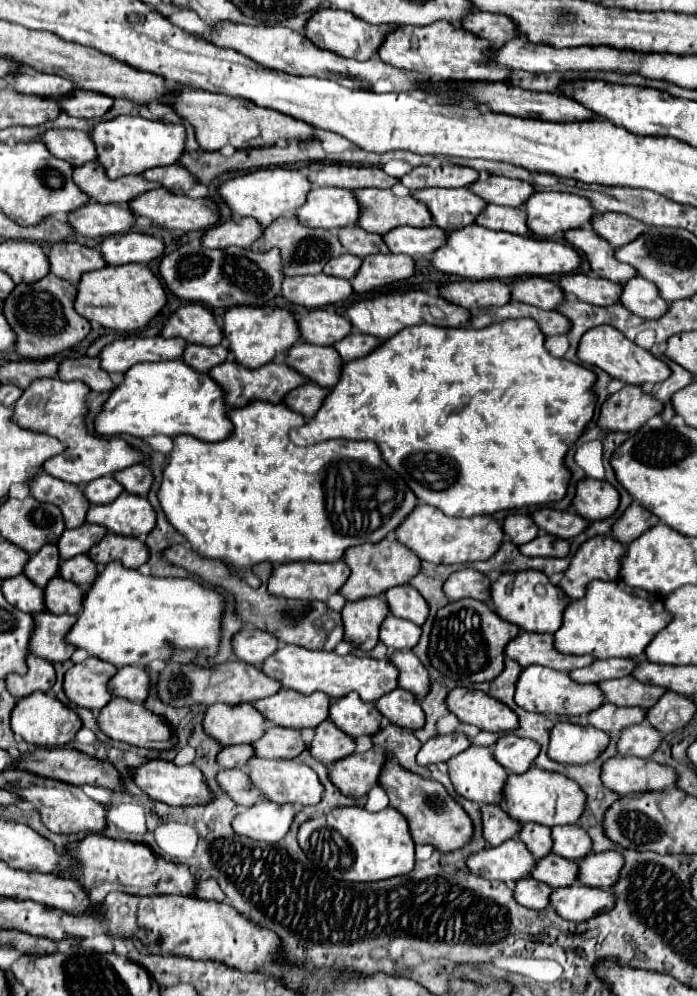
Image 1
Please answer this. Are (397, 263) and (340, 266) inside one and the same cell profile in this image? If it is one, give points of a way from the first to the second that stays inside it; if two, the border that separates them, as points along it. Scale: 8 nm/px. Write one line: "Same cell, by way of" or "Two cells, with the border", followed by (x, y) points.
Two cells, with the border (350, 281), (353, 280), (353, 278), (355, 278), (355, 276), (359, 273), (360, 267), (363, 265), (363, 259)

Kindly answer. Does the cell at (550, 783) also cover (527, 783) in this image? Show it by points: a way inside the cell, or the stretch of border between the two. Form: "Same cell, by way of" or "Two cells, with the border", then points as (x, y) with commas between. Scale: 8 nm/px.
Same cell, by way of (525, 787)

